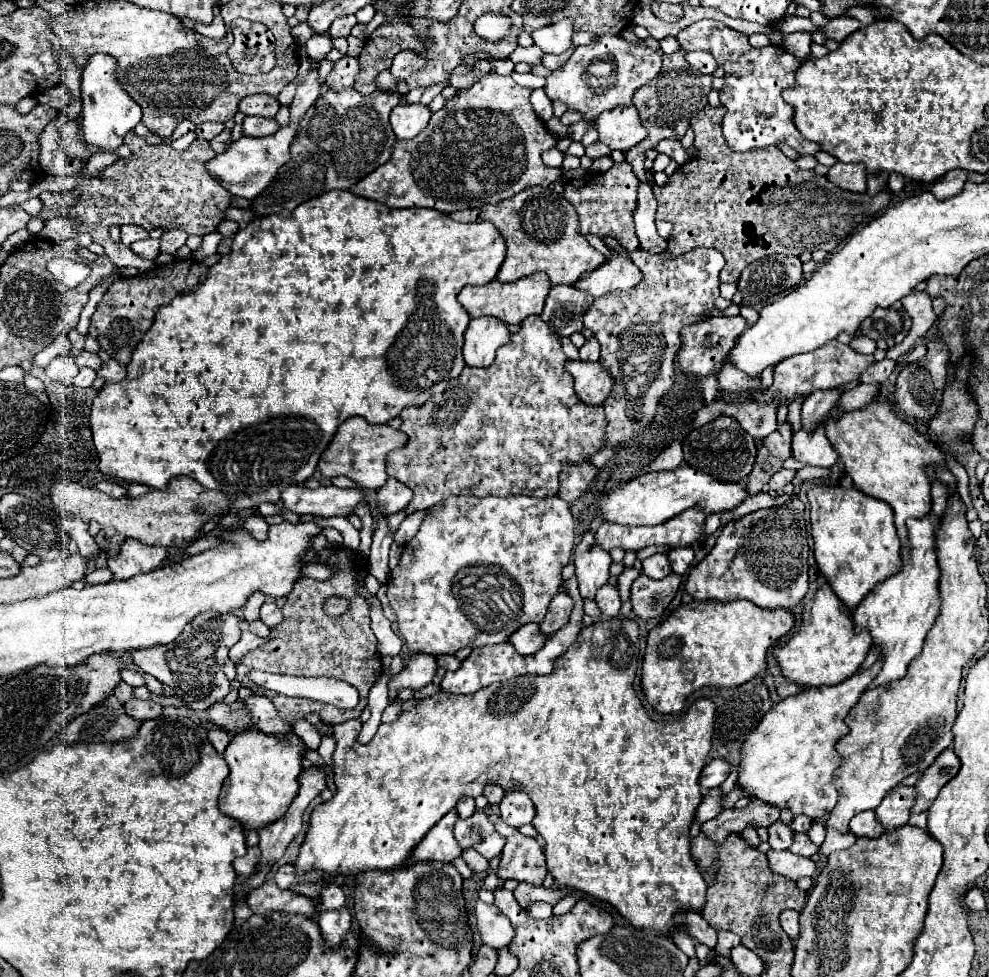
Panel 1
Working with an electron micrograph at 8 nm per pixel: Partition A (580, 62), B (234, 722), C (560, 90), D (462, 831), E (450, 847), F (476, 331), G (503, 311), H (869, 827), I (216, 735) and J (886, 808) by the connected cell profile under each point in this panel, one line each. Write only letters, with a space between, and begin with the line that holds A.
A C
B
D
E
F
G
H
I
J

